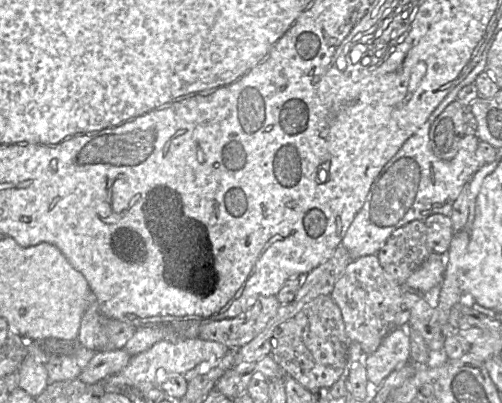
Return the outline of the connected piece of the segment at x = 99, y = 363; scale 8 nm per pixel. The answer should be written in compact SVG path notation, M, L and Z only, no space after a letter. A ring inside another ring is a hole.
M106 349L96 352L78 379L85 384L104 382L127 366L131 356L124 349Z

